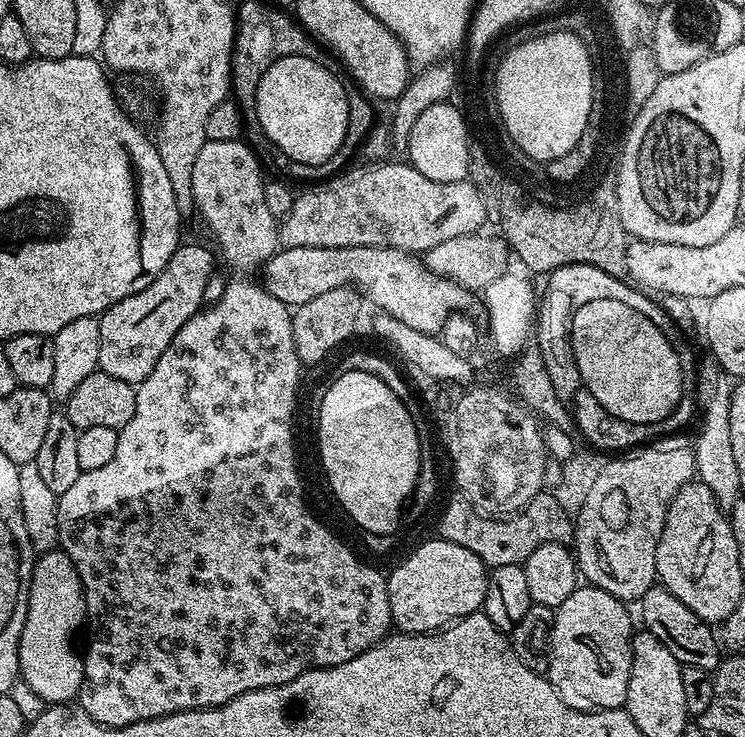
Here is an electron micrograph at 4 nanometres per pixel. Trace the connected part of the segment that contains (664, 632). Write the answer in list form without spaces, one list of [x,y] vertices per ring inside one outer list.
[[[653,586],[646,590],[646,594],[638,601],[638,607],[644,611],[643,627],[650,634],[654,634],[654,638],[658,638],[658,642],[662,642],[662,646],[666,646],[670,654],[674,654],[681,666],[698,666],[698,670],[706,670],[709,674],[715,673],[720,665],[722,653],[719,644],[721,641],[713,625],[698,618],[698,614],[694,614],[694,610],[686,606],[686,602],[674,598],[672,591],[663,586]]]

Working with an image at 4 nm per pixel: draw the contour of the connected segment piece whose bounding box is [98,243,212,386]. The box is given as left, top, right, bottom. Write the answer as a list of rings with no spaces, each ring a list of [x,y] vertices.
[[[181,243],[176,249],[176,253],[169,258],[166,266],[142,290],[122,298],[117,304],[112,304],[105,312],[100,313],[100,349],[98,358],[100,359],[99,371],[110,374],[114,378],[122,378],[122,382],[136,386],[140,381],[145,380],[174,338],[178,330],[182,330],[191,316],[201,311],[206,300],[206,293],[209,291],[208,279],[212,276],[212,252],[208,248],[203,248],[200,244]]]

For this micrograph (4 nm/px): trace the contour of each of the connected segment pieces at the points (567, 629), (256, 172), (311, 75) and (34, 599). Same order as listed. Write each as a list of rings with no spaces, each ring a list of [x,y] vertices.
[[[580,586],[574,594],[570,594],[570,598],[566,598],[566,602],[562,602],[560,608],[555,609],[554,616],[556,621],[550,624],[550,652],[560,659],[560,664],[564,667],[564,672],[568,675],[568,680],[572,683],[572,688],[584,700],[589,700],[589,705],[595,706],[597,709],[601,708],[624,708],[628,703],[628,683],[630,682],[630,666],[632,665],[632,642],[634,635],[634,628],[628,625],[628,612],[623,603],[617,600],[615,596],[611,596],[609,592],[604,592],[601,588],[594,588],[591,586]]]
[[[209,140],[194,162],[194,198],[198,216],[208,223],[216,235],[224,256],[240,272],[252,272],[267,264],[282,244],[278,217],[266,206],[264,185],[257,153],[240,140],[214,142]]]
[[[284,56],[273,60],[260,79],[256,95],[256,113],[268,139],[277,149],[285,152],[285,157],[304,164],[320,164],[331,158],[348,133],[348,103],[344,85],[339,79],[336,81],[335,74],[327,72],[322,65],[320,60],[311,60],[308,56]]]
[[[63,550],[37,555],[28,587],[26,622],[20,635],[19,675],[48,706],[75,701],[84,685],[84,658],[76,649],[76,631],[86,624],[84,583],[74,562]]]

